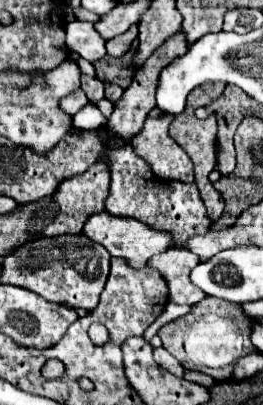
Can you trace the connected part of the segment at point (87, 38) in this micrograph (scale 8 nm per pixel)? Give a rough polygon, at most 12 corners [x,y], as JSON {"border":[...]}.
{"border":[[91,22],[65,26],[67,46],[91,64],[105,56],[105,40]]}

